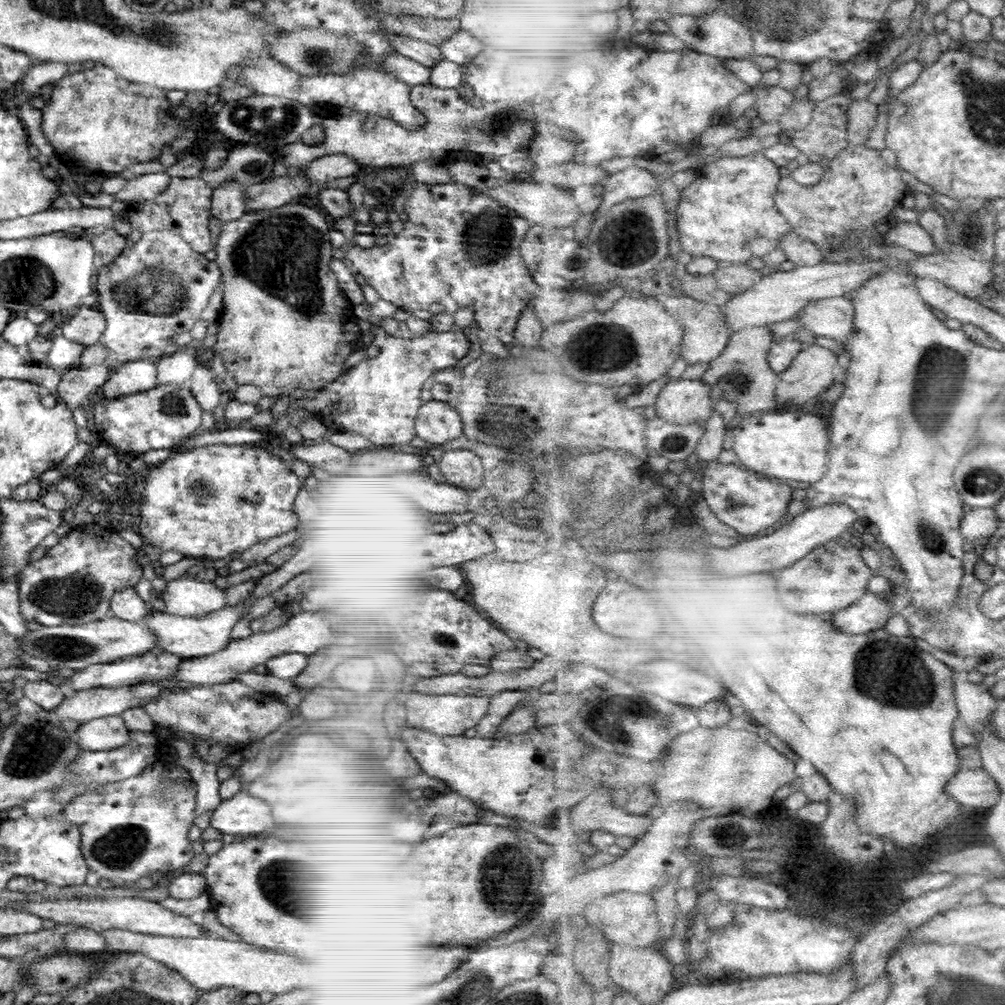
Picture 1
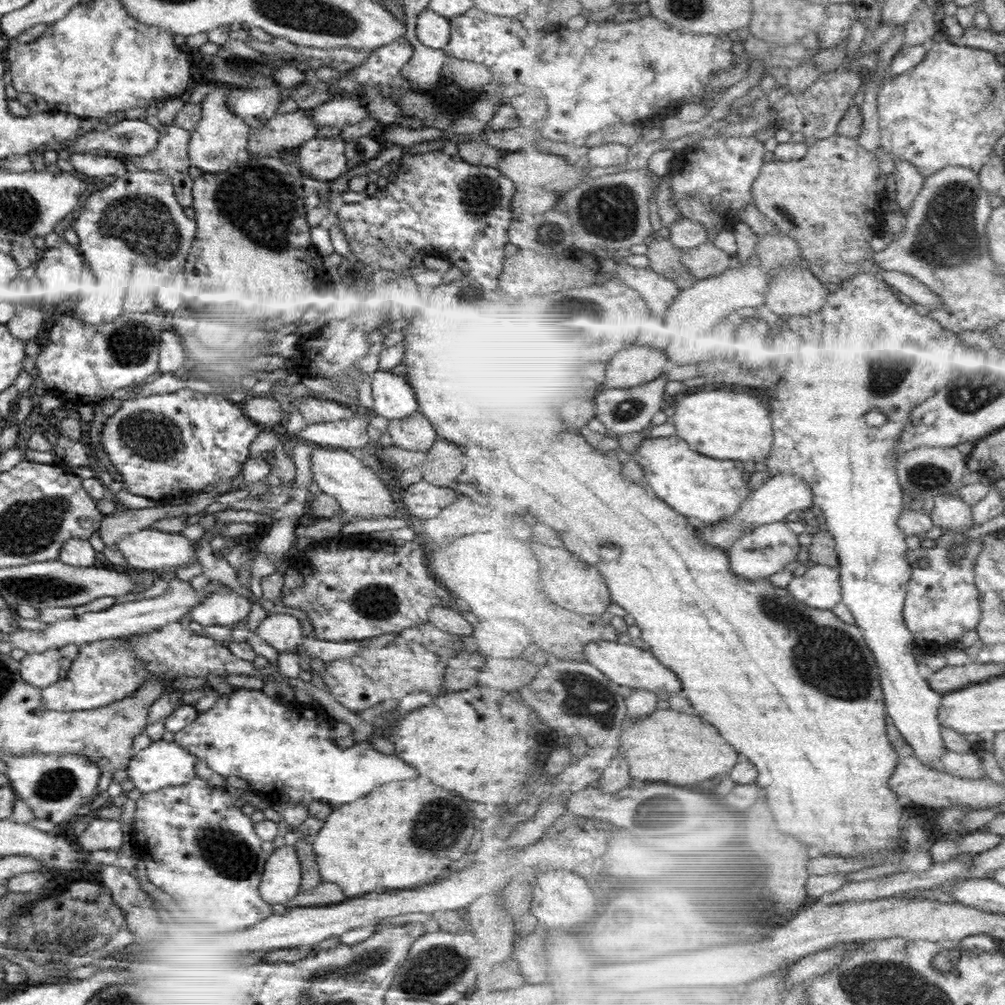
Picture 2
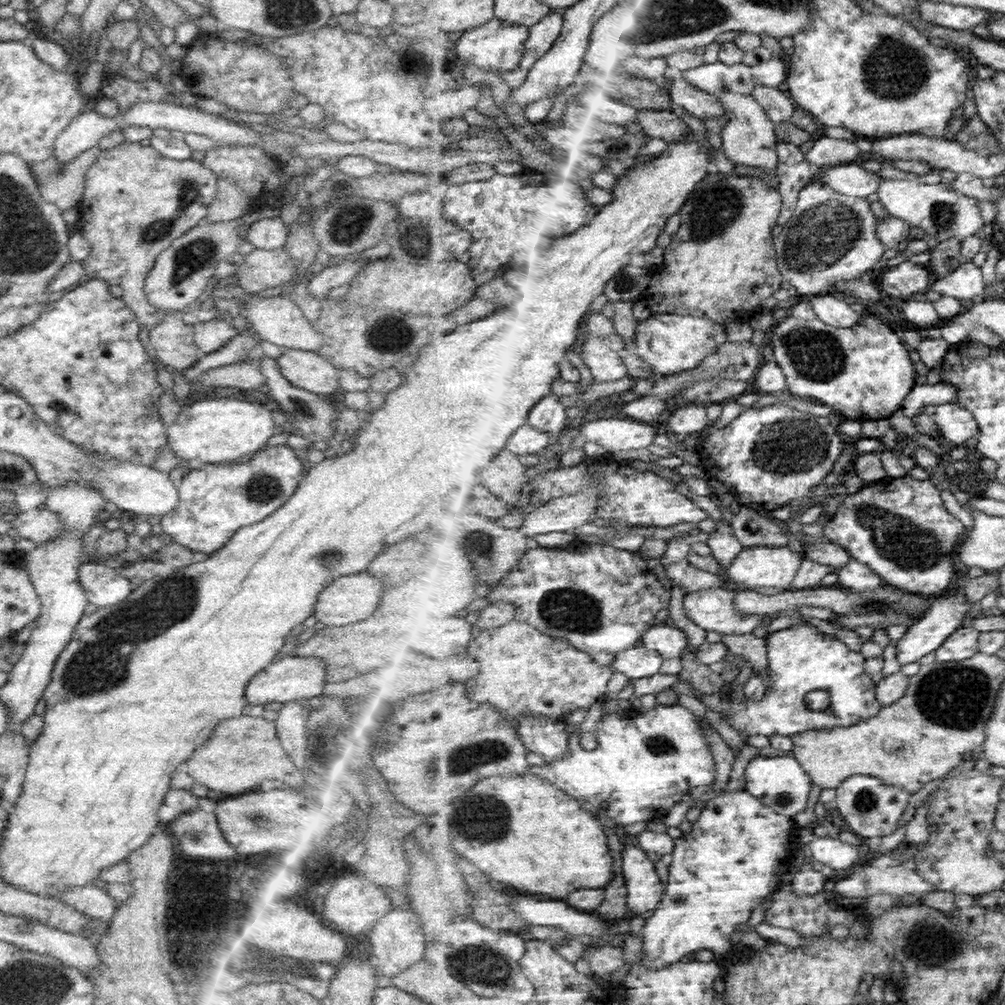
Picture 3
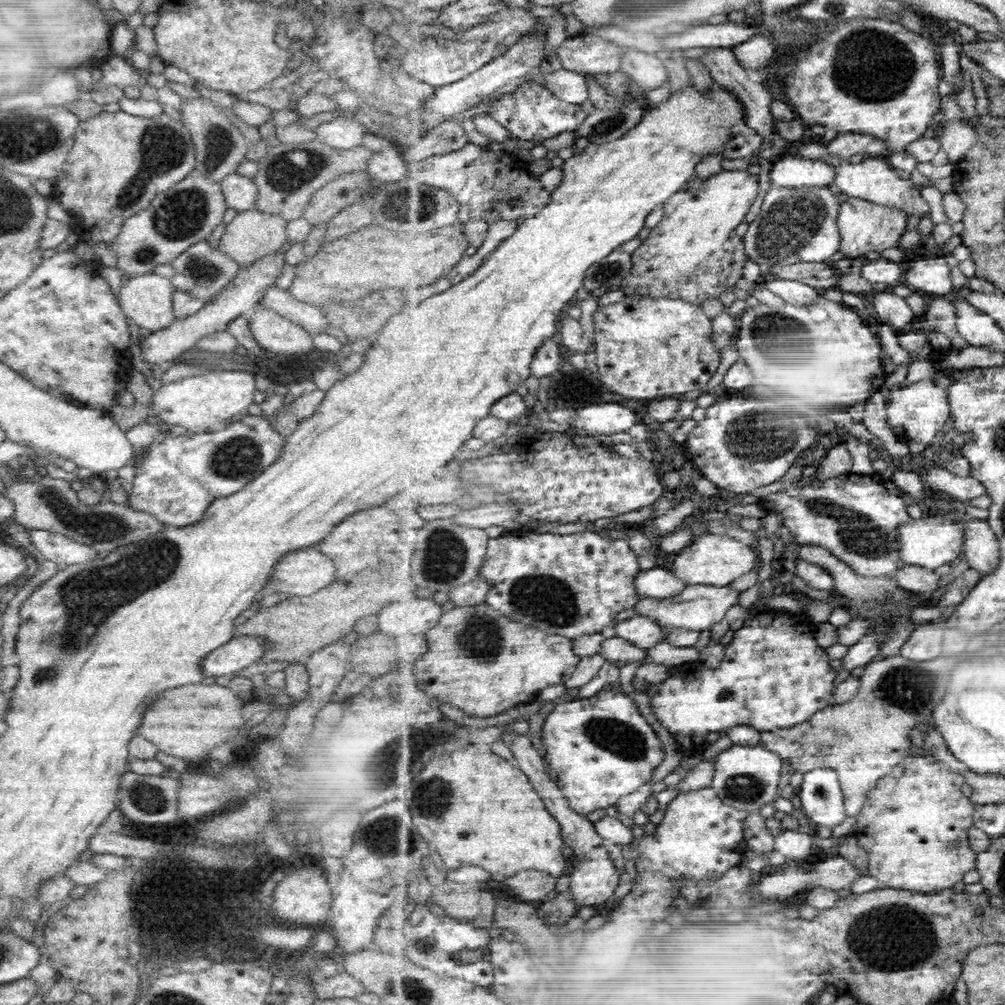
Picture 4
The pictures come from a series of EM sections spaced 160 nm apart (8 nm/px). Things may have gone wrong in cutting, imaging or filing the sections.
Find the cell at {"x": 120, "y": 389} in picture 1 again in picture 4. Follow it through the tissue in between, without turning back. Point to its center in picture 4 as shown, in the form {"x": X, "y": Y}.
{"x": 795, "y": 293}

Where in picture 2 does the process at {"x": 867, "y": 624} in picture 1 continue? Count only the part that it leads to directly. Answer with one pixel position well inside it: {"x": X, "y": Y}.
{"x": 819, "y": 588}

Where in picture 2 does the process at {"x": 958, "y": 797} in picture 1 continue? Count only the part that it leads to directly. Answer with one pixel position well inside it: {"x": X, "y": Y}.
{"x": 915, "y": 784}

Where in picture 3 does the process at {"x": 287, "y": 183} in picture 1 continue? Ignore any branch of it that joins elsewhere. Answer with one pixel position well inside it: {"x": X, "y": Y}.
{"x": 658, "y": 124}

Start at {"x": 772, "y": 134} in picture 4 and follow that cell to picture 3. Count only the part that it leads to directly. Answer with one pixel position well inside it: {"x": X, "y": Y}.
{"x": 781, "y": 108}

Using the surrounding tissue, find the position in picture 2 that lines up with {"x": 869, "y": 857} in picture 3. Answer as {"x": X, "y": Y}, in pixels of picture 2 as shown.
{"x": 60, "y": 842}

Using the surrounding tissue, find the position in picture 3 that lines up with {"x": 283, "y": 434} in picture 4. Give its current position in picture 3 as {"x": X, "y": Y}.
{"x": 310, "y": 466}

